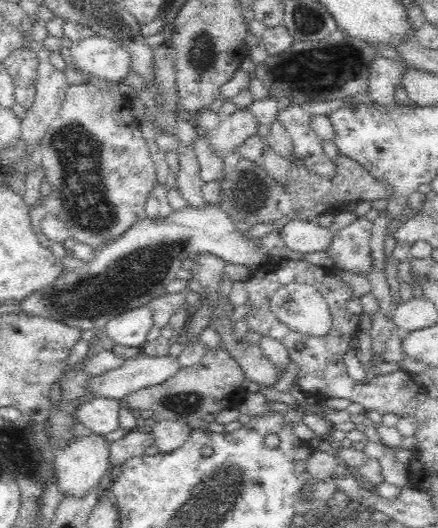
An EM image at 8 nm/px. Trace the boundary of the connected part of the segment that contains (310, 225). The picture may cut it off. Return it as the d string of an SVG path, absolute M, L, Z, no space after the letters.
M340 212L329 224L318 225L309 220L294 218L279 229L284 243L297 253L317 253L327 250L340 229L347 227L357 217L353 213Z

